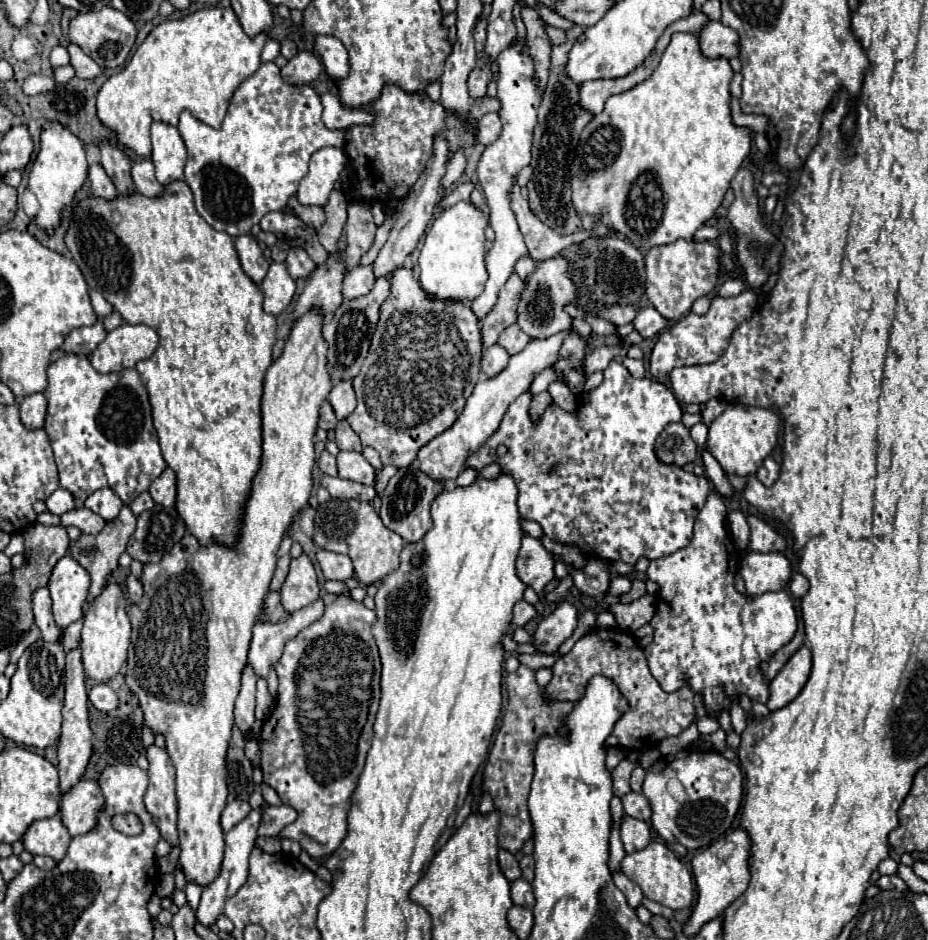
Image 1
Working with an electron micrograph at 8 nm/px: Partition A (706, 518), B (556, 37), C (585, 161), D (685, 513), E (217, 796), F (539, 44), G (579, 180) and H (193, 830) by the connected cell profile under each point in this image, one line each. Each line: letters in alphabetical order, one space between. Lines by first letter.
A
B
C G
D
E H
F

